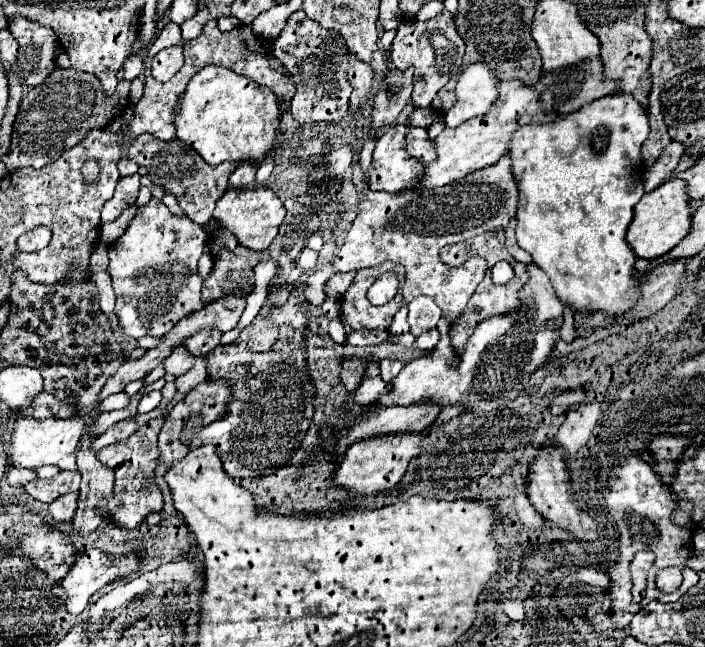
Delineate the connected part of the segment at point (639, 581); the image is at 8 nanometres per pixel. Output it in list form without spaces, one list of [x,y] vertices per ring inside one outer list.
[[[640,551],[634,555],[632,563],[630,563],[630,575],[632,575],[632,601],[638,603],[644,597],[644,589],[646,589],[646,573],[654,563],[654,555],[652,551]]]

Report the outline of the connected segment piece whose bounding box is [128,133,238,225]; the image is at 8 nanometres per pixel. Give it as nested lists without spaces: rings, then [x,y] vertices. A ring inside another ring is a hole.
[[[144,133],[136,137],[128,147],[128,159],[132,159],[138,165],[148,167],[148,177],[152,183],[162,185],[168,189],[184,209],[184,213],[198,225],[204,225],[212,219],[212,211],[216,201],[226,193],[228,189],[228,175],[232,169],[236,169],[236,163],[220,163],[220,167],[212,167],[200,159],[196,151],[192,151],[188,145],[184,145],[178,139],[172,141],[158,141],[152,135]]]

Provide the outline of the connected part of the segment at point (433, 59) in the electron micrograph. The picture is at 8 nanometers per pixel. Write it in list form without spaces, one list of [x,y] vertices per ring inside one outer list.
[[[444,9],[438,17],[424,21],[424,23],[418,23],[418,21],[400,23],[392,49],[390,49],[390,55],[392,55],[392,63],[400,71],[408,69],[408,65],[416,67],[412,101],[416,107],[430,107],[434,95],[450,81],[452,75],[460,73],[462,57],[464,57],[464,41],[456,33],[452,15]]]

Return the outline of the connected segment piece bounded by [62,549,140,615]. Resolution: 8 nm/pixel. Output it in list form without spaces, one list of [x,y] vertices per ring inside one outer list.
[[[88,549],[88,551],[84,551],[84,553],[76,559],[74,567],[68,571],[68,575],[66,575],[64,581],[62,581],[62,587],[64,587],[66,595],[68,595],[68,601],[66,601],[68,611],[74,613],[74,615],[82,613],[84,607],[86,607],[86,603],[88,603],[88,599],[90,599],[100,587],[104,587],[104,585],[108,585],[108,583],[112,583],[112,581],[116,581],[116,579],[130,577],[130,575],[136,573],[138,569],[140,569],[140,555],[138,555],[138,553],[116,557],[116,555],[108,555],[108,553],[100,551],[100,549]]]

